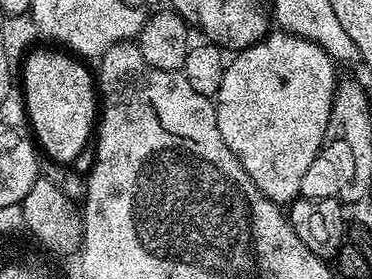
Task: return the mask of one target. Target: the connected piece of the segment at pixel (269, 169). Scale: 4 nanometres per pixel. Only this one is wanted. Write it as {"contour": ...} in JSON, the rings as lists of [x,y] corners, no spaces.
{"contour":[[[269,32],[265,34],[260,41],[239,51],[233,58],[236,59],[233,62],[231,59],[225,65],[224,75],[222,76],[222,88],[218,88],[218,92],[214,96],[218,132],[222,132],[222,140],[226,140],[226,148],[230,148],[230,152],[234,152],[234,156],[242,164],[242,168],[246,168],[250,180],[254,180],[256,187],[270,201],[277,204],[291,203],[293,200],[301,197],[306,172],[310,172],[310,164],[314,164],[314,160],[320,154],[320,146],[324,143],[326,124],[330,120],[330,112],[332,111],[332,94],[336,91],[336,83],[338,81],[338,75],[336,75],[336,70],[338,70],[337,63],[333,62],[332,58],[318,44],[314,44],[302,36],[294,36],[283,32]]]}

